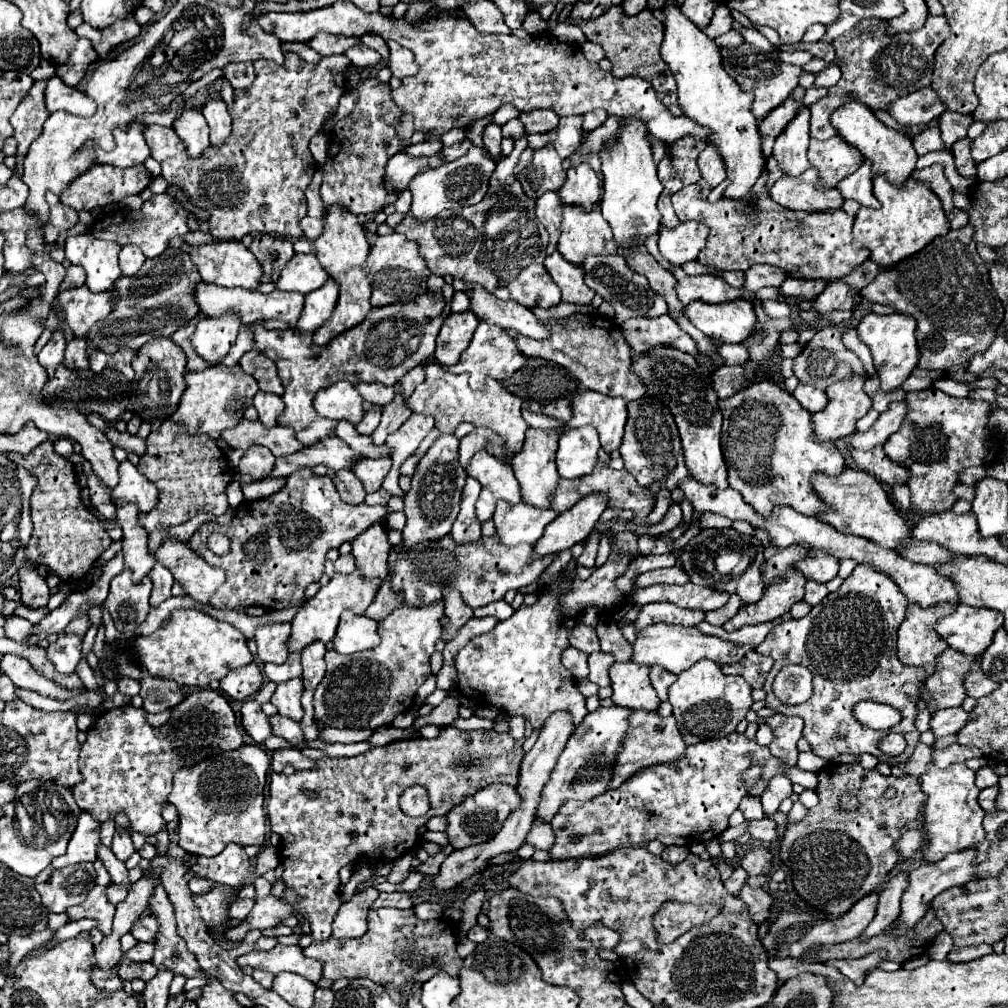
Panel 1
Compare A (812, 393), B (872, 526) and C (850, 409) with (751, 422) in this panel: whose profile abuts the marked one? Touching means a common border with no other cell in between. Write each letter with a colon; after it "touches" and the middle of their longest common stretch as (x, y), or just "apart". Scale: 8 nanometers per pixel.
A: touches (799, 404)
B: touches (815, 492)
C: touches (813, 436)

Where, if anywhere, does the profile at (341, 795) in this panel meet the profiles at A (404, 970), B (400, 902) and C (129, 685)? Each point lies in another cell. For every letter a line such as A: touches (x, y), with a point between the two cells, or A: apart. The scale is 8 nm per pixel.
A: touches (322, 939)
B: apart
C: apart

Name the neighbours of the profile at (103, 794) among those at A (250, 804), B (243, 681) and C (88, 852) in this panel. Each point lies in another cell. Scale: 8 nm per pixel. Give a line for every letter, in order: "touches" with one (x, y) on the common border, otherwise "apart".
A: touches (197, 762)
B: touches (223, 694)
C: touches (92, 815)

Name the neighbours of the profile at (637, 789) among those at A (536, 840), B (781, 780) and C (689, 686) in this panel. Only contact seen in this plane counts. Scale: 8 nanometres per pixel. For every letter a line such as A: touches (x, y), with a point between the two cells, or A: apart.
A: touches (554, 836)
B: touches (769, 781)
C: touches (711, 739)

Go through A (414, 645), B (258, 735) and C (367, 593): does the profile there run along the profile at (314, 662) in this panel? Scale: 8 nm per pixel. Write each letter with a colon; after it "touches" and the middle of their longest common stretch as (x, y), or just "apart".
A: touches (319, 682)
B: apart
C: touches (311, 643)

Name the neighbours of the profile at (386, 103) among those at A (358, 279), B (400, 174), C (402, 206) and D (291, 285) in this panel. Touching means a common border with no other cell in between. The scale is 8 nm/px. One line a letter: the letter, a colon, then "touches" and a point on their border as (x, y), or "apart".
A: touches (343, 207)
B: touches (384, 173)
C: touches (390, 203)
D: apart

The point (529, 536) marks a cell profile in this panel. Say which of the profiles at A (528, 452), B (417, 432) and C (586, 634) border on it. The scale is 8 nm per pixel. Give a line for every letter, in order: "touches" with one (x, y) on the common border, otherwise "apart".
A: touches (534, 505)
B: apart
C: apart

